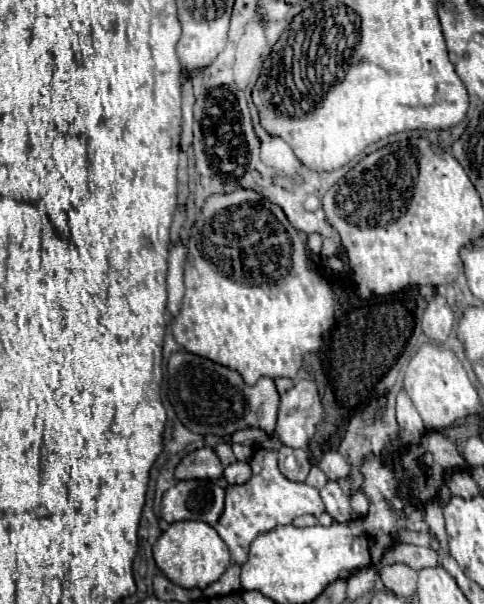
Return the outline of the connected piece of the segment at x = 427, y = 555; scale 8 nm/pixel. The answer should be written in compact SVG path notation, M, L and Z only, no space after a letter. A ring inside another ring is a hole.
M396 543L390 551L386 551L382 561L376 565L376 569L384 567L384 565L392 565L392 563L404 563L404 565L420 571L424 567L436 567L438 565L438 553L430 547Z

